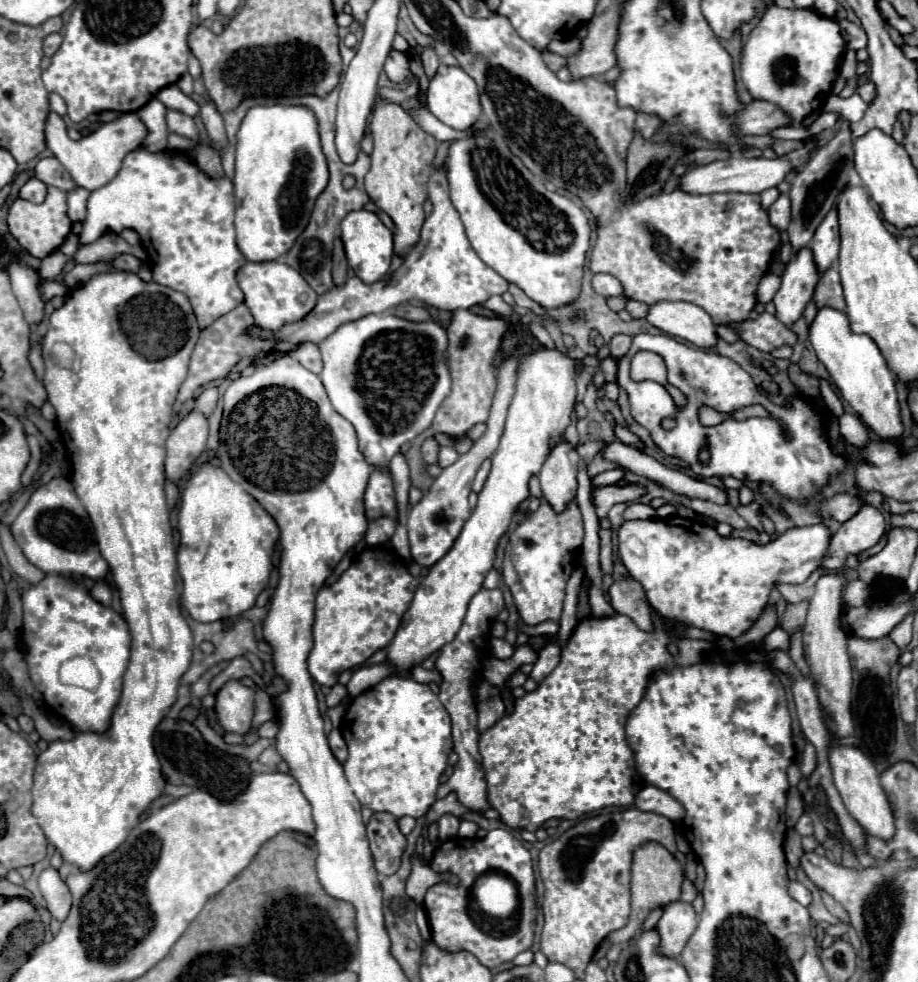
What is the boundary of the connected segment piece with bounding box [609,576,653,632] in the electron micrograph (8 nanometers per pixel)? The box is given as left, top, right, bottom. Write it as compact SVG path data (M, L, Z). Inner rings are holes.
M627 576L619 582L613 582L613 586L609 588L609 596L611 596L611 606L619 614L629 616L641 630L653 632L649 602L645 600L645 592L641 584L637 584L637 580Z

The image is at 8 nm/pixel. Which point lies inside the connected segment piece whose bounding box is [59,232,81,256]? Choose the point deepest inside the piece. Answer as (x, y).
(71, 243)

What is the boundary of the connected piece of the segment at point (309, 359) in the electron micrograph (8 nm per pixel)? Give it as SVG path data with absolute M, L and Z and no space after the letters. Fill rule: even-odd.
M303 342L295 350L291 350L289 354L295 360L299 360L305 368L309 368L311 372L315 372L319 376L319 372L321 372L321 352L317 352L317 346L315 344Z

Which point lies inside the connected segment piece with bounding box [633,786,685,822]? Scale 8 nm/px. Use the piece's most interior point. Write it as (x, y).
(651, 799)

